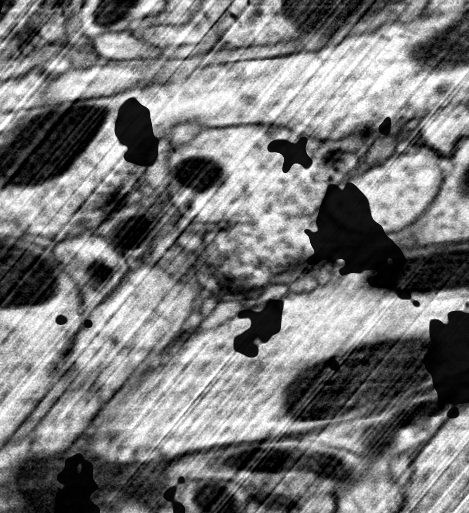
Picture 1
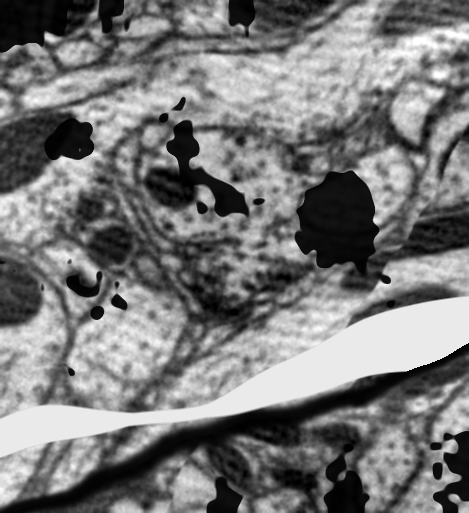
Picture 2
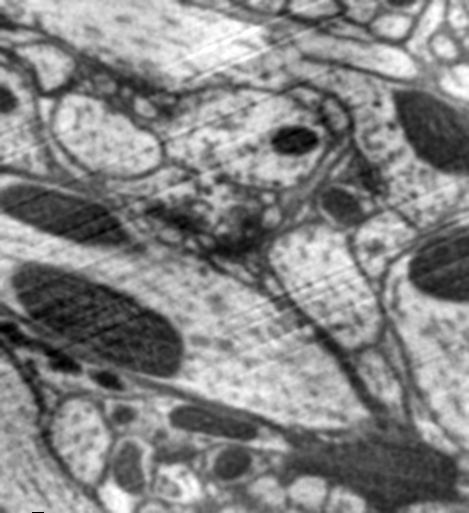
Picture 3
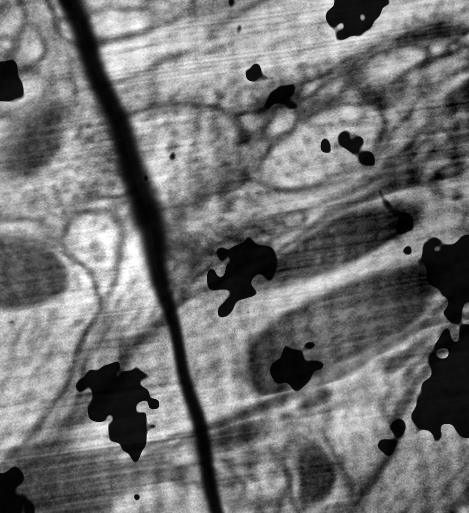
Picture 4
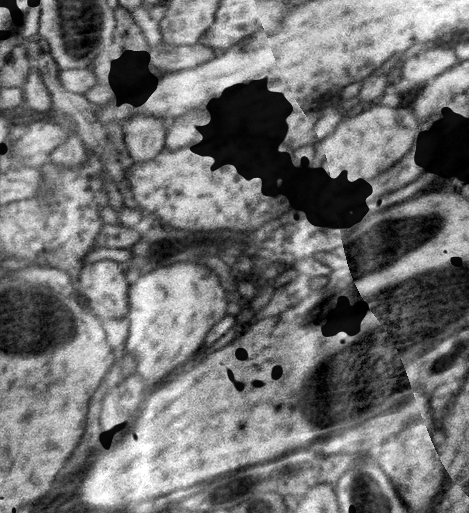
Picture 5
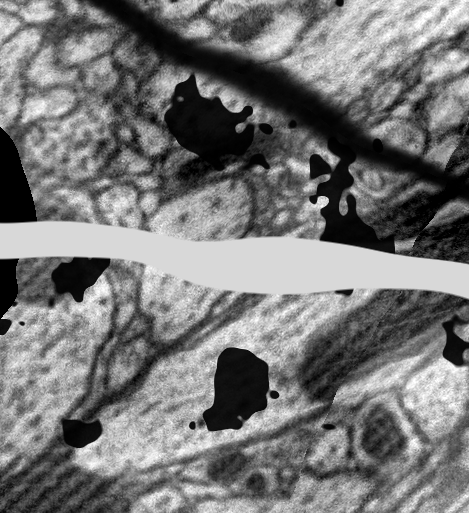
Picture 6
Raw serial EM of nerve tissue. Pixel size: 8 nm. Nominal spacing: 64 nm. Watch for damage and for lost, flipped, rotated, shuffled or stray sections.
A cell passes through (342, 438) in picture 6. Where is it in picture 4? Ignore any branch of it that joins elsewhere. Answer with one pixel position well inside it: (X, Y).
(268, 482)

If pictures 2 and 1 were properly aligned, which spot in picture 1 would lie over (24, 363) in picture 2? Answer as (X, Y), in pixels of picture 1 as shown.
(36, 342)

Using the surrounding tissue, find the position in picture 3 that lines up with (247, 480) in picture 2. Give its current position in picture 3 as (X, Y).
(212, 473)

